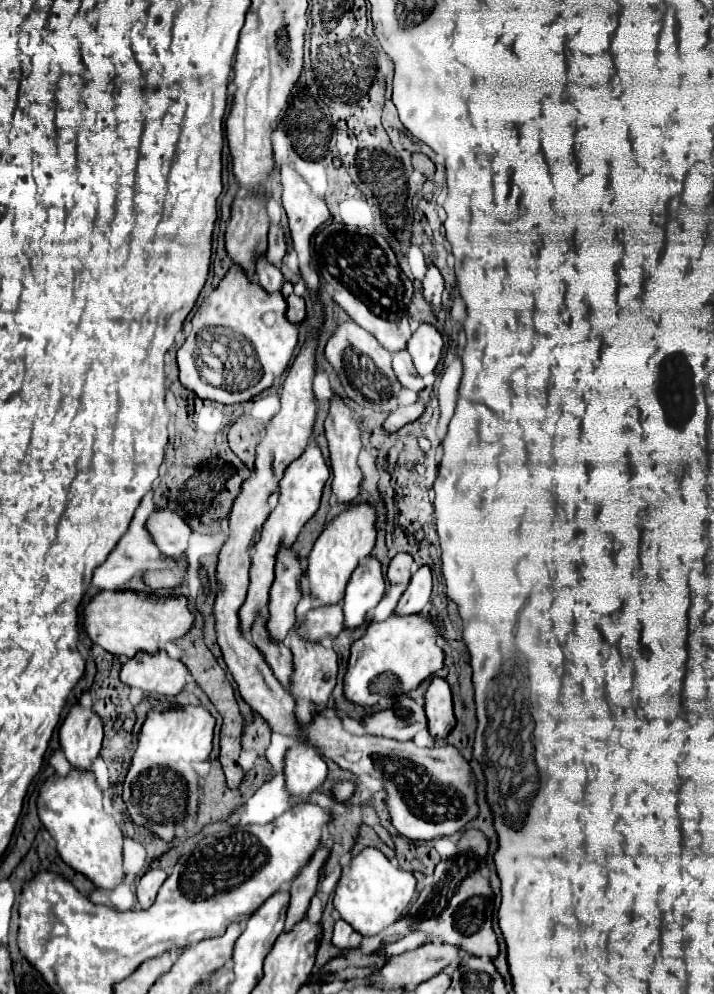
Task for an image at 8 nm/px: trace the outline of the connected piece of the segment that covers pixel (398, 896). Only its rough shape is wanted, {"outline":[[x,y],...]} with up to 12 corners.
{"outline":[[375,847],[343,867],[333,945],[353,949],[403,915],[413,873]]}

